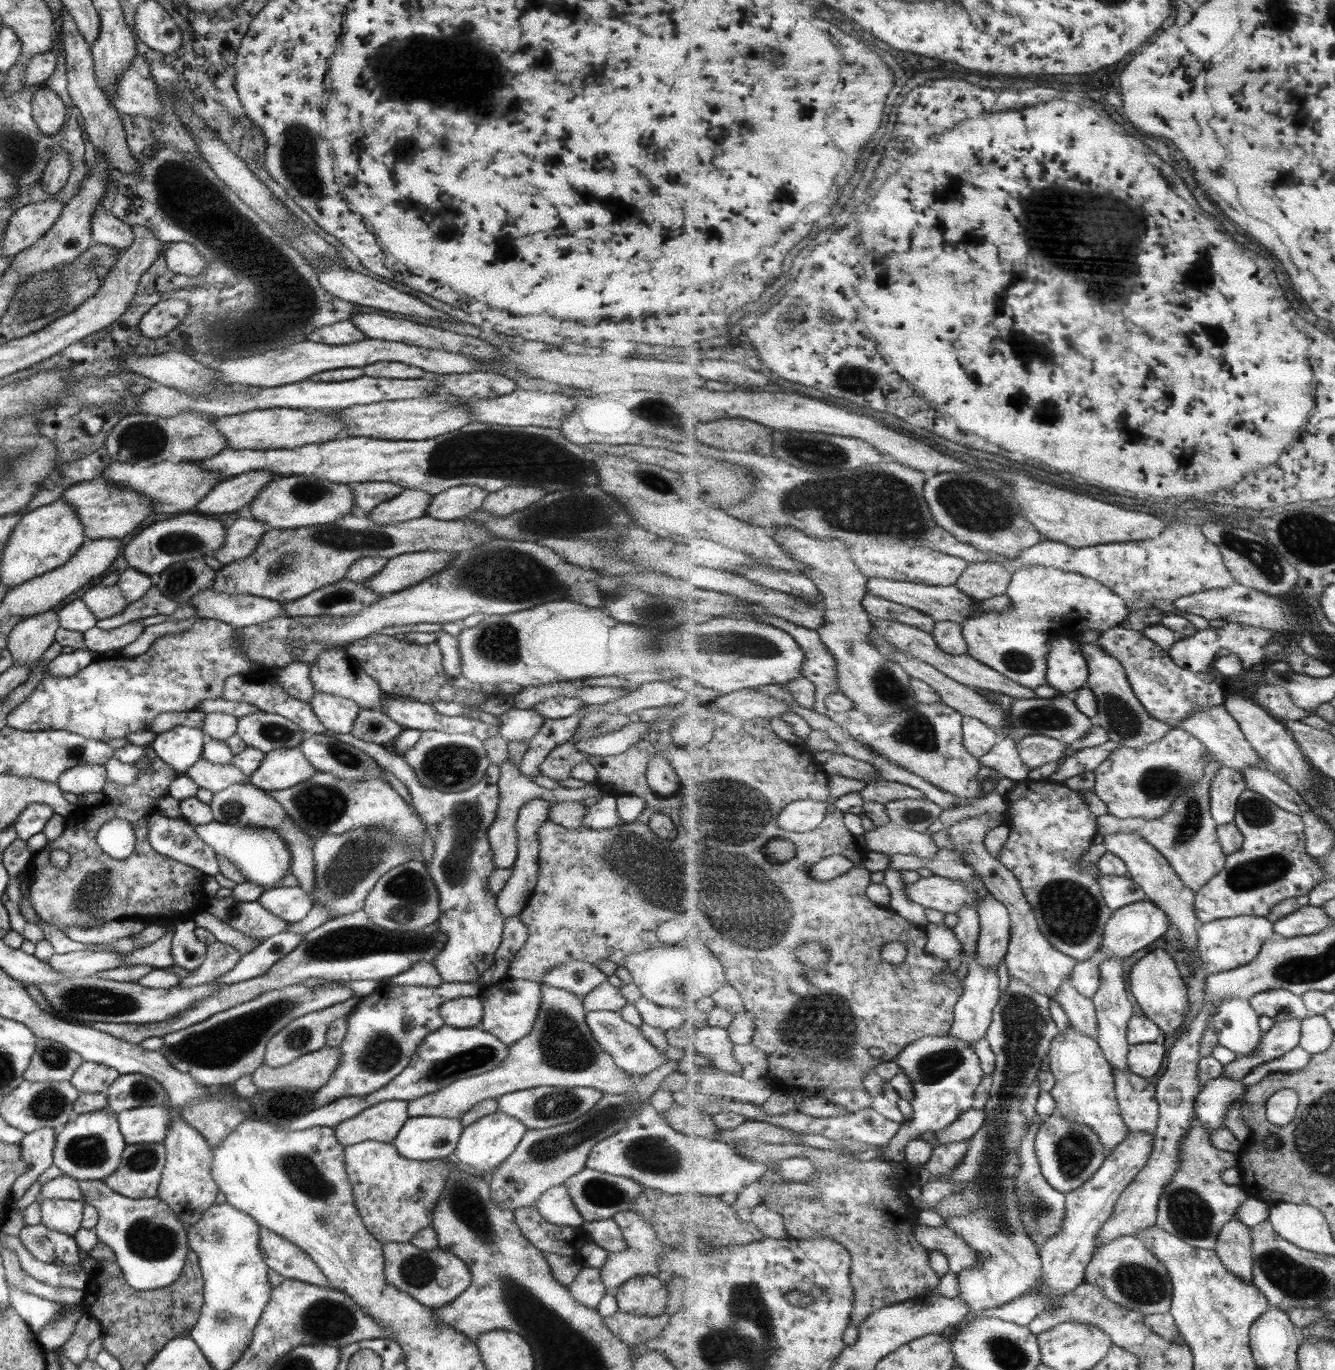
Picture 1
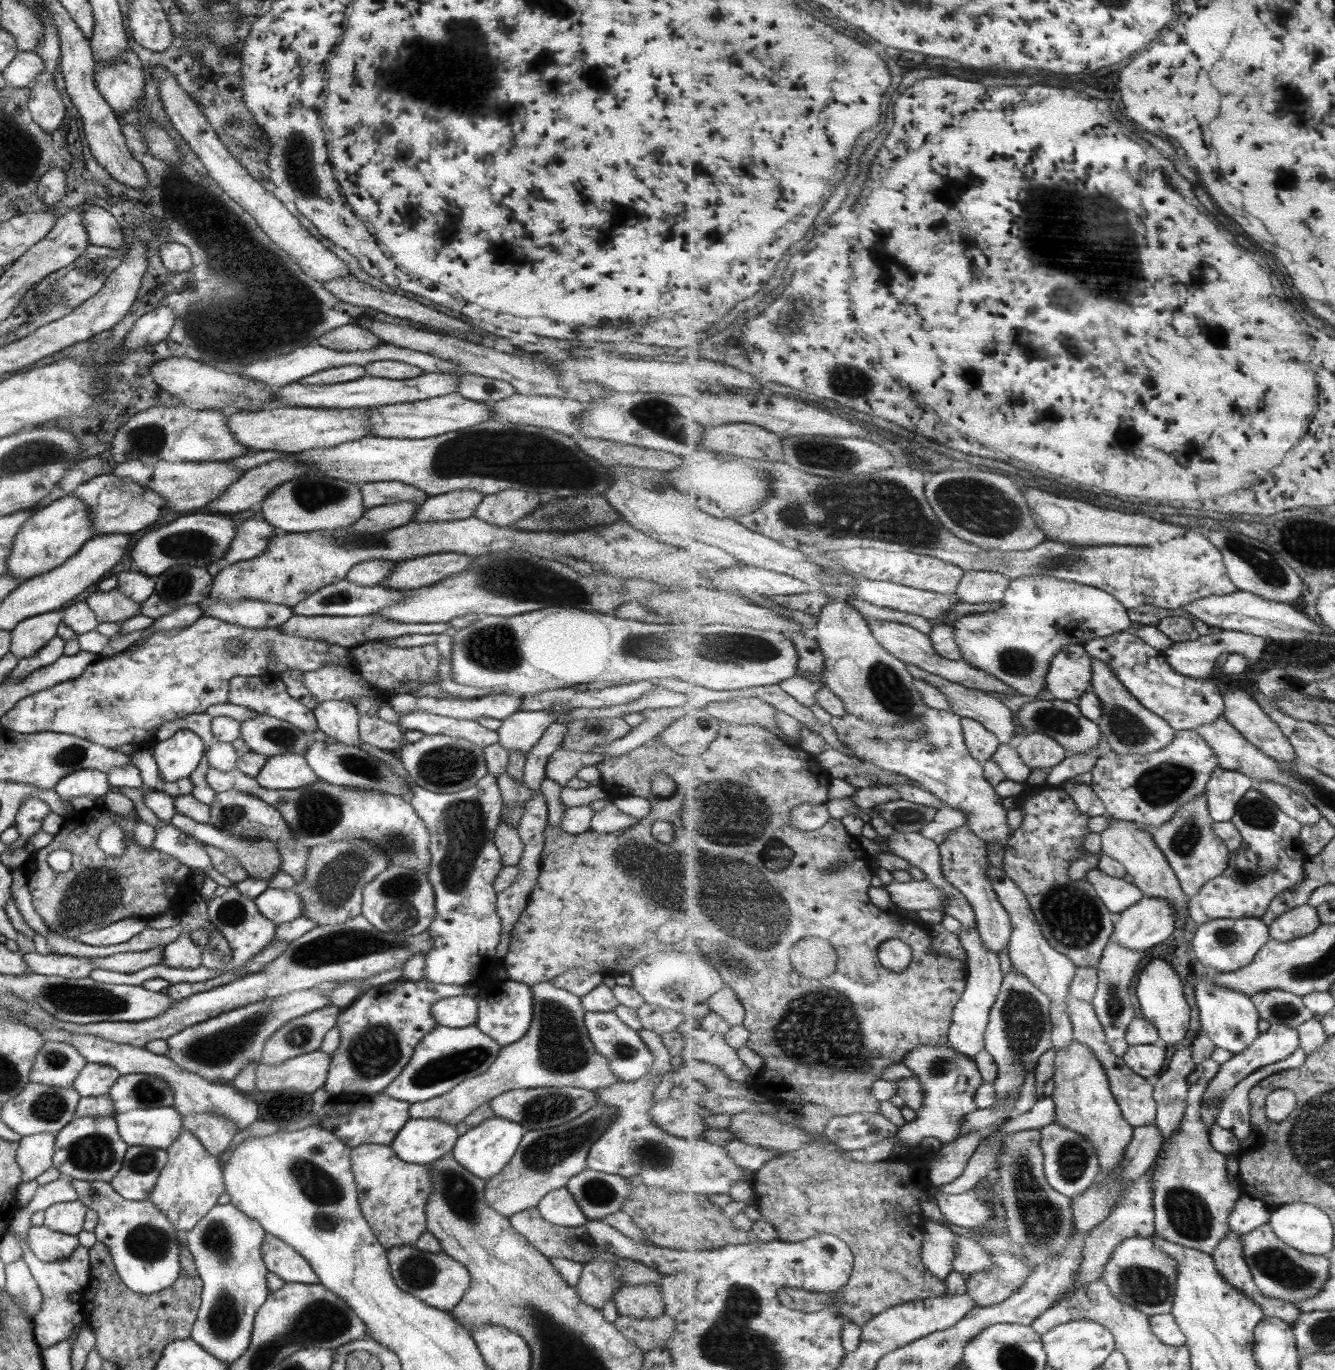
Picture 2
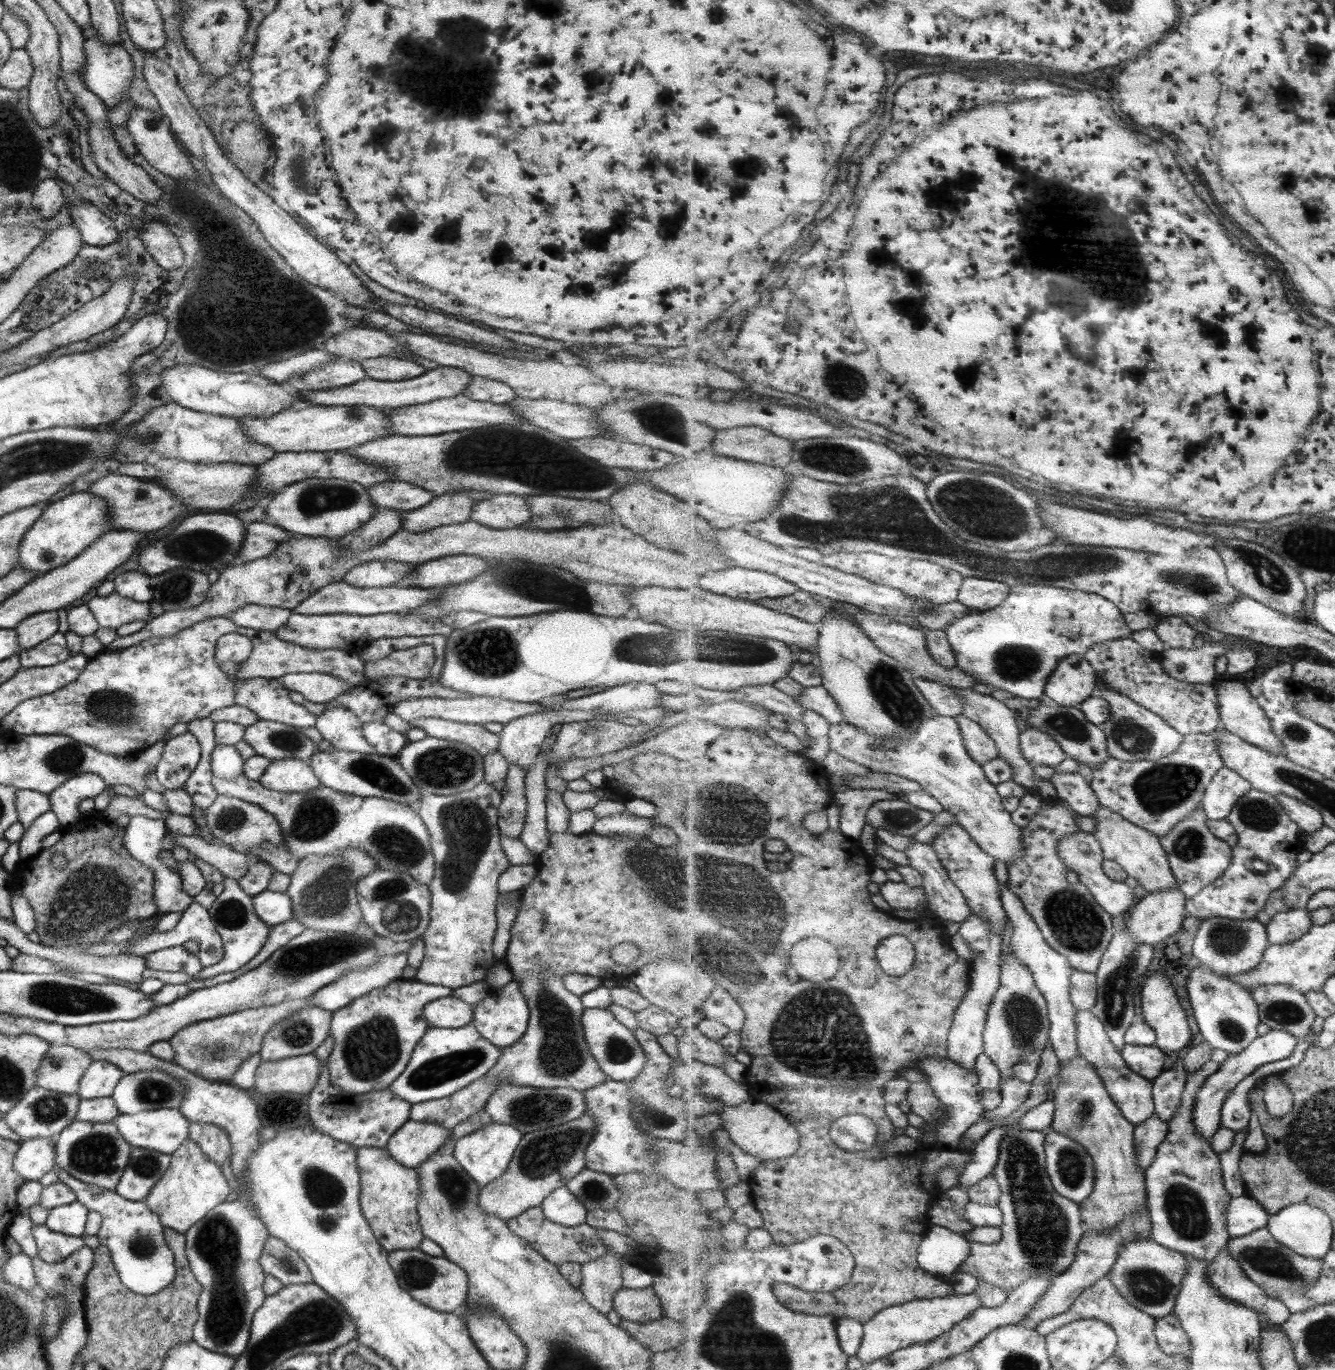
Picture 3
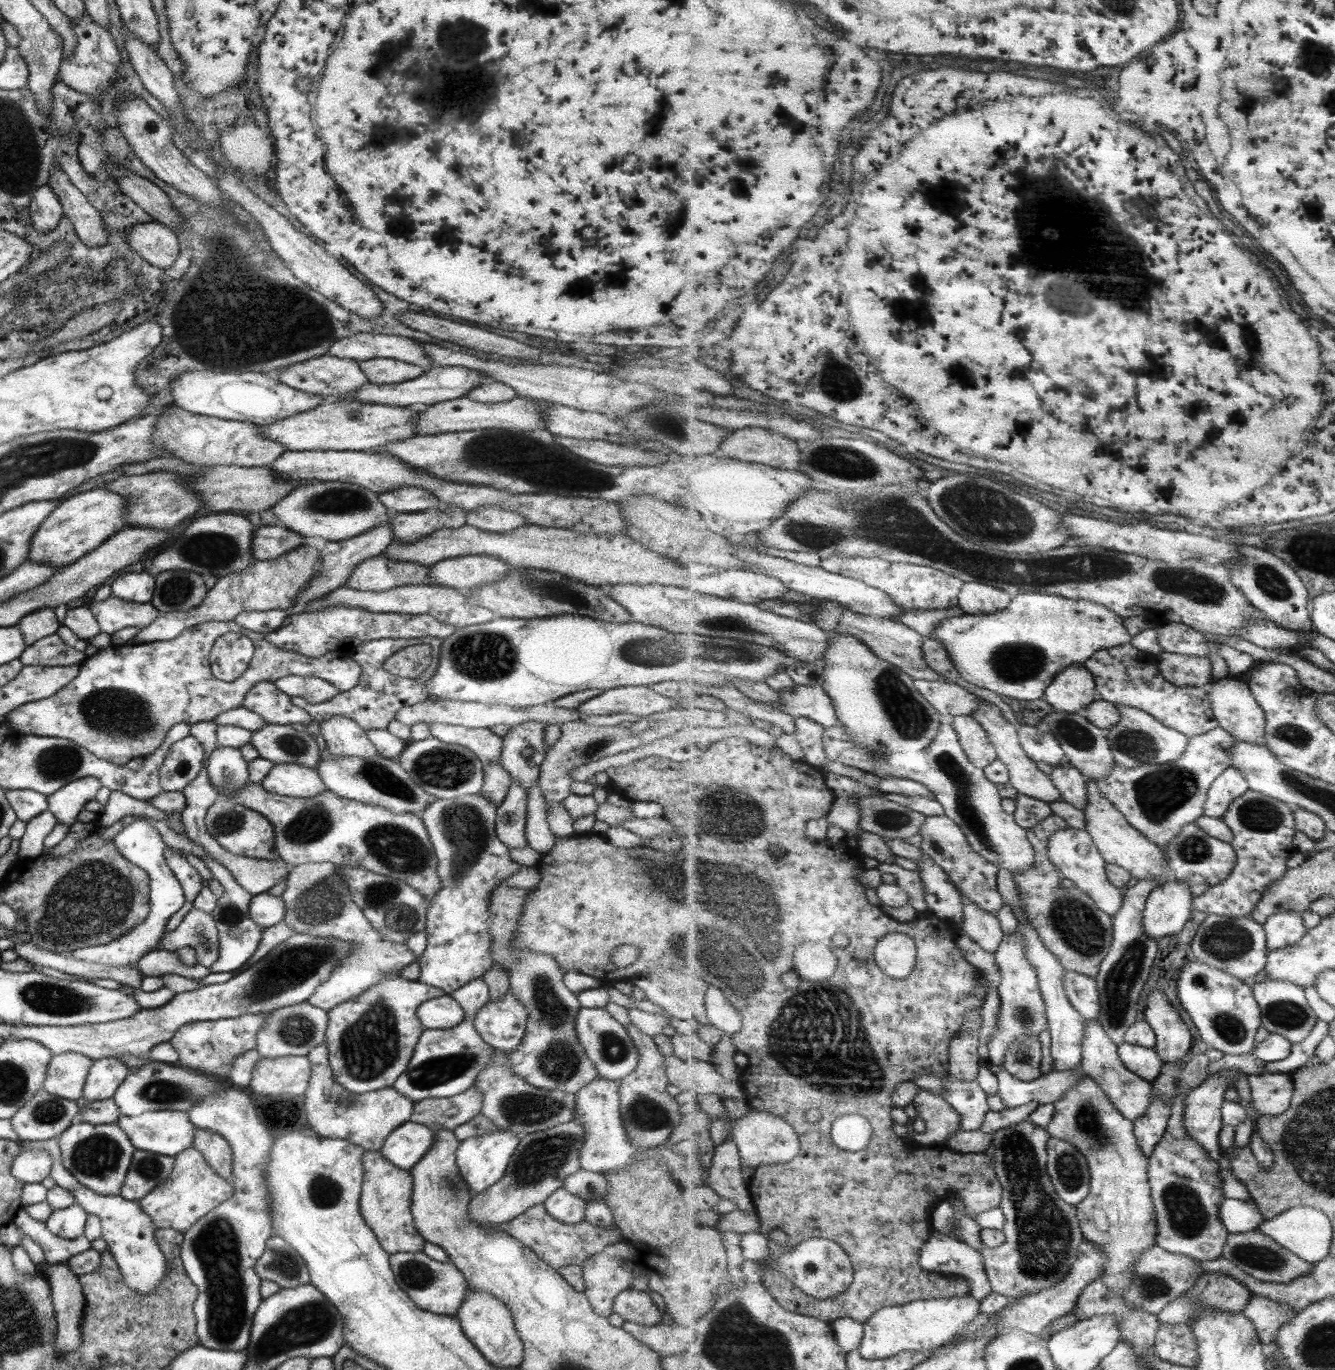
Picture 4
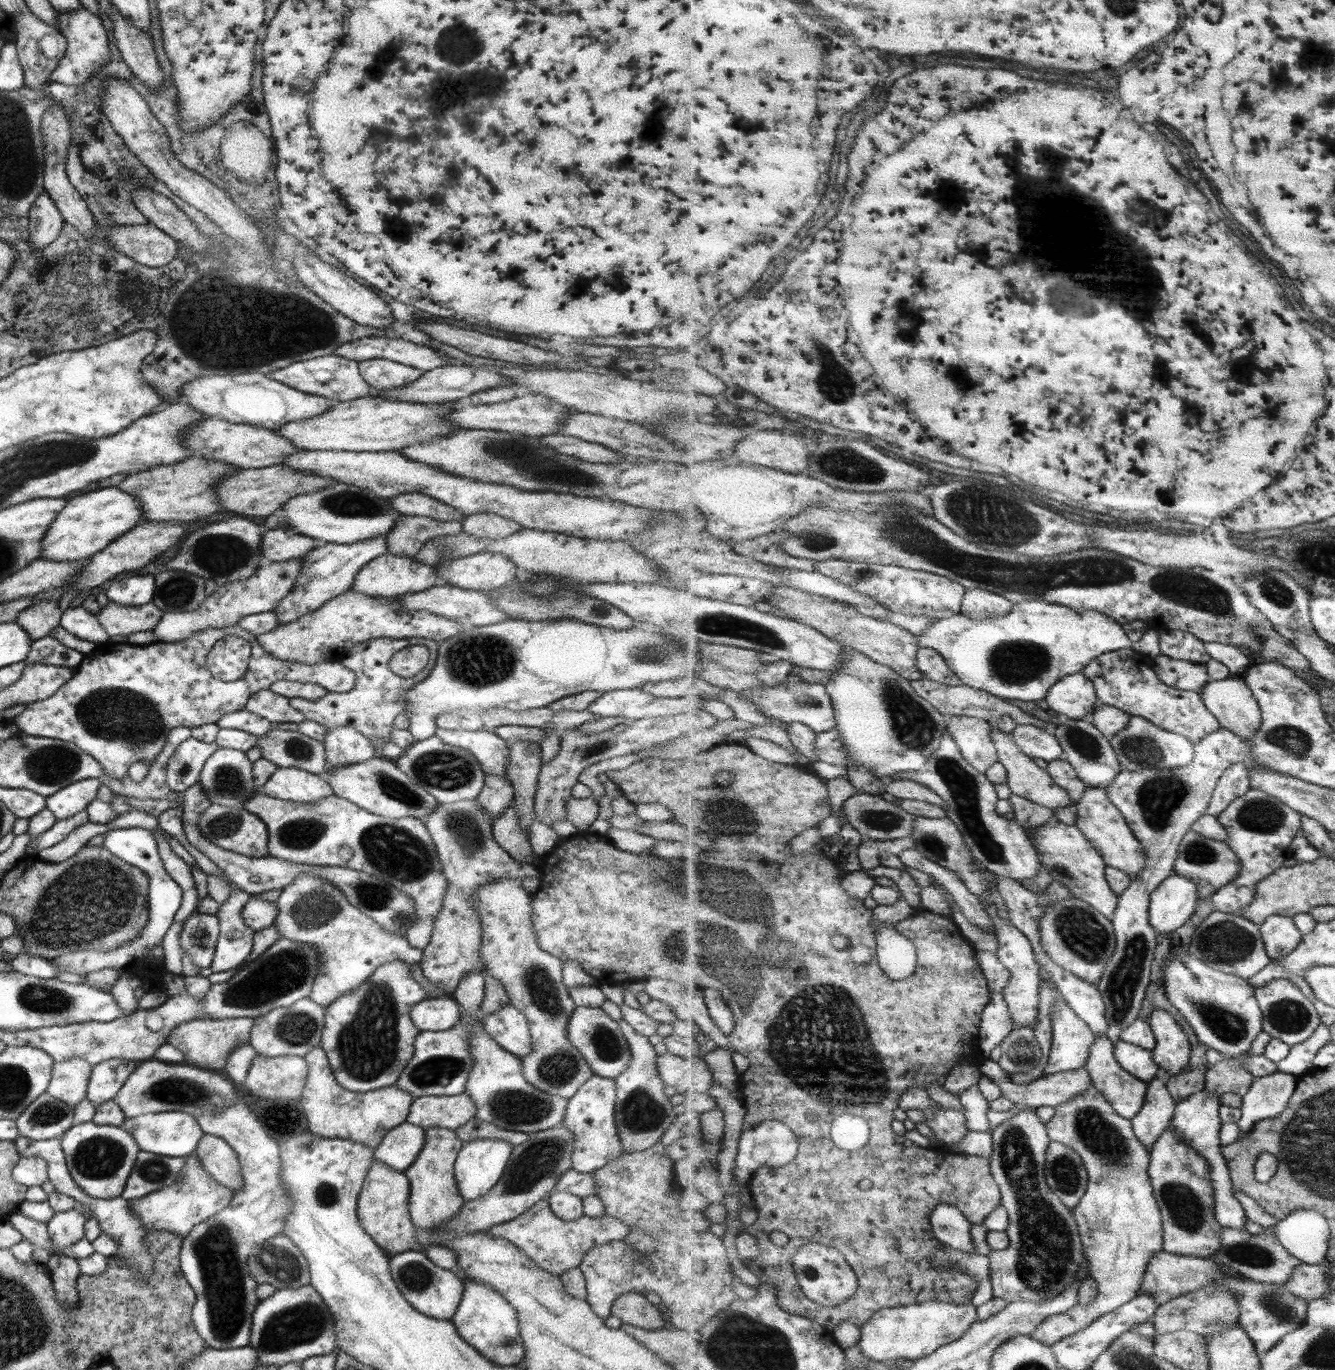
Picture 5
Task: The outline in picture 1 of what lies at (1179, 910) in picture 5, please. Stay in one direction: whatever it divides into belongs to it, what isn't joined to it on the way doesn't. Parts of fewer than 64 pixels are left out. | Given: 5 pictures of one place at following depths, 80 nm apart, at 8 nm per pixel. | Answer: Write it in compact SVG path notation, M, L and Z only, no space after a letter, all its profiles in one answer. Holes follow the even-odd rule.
M1148 899L1115 910L1106 927L1104 943L1097 959L1104 961L1111 957L1127 958L1165 936L1170 925L1168 914L1158 904Z

